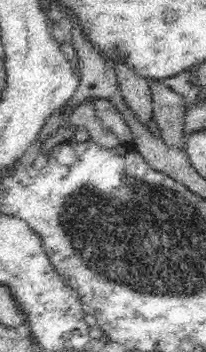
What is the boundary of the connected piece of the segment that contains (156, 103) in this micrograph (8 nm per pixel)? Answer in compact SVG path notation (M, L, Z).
M149 78L152 95L152 110L161 140L178 149L186 149L188 138L184 134L184 113L187 105L179 93L171 90L161 80Z

